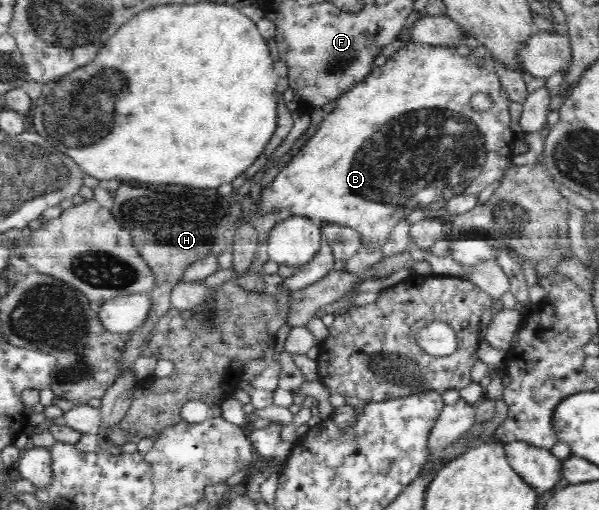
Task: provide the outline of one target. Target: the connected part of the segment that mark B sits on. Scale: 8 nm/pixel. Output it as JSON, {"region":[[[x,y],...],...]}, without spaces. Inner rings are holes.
{"region":[[[419,42],[403,44],[389,58],[383,59],[382,65],[377,64],[372,73],[368,74],[368,77],[365,77],[358,82],[358,85],[354,85],[352,89],[337,99],[334,110],[324,117],[316,132],[299,149],[297,155],[293,155],[290,162],[282,168],[282,171],[265,185],[257,203],[256,216],[266,215],[270,211],[281,211],[283,218],[301,215],[310,219],[320,219],[321,222],[327,221],[328,223],[347,225],[358,231],[363,245],[382,247],[390,237],[392,227],[404,220],[404,217],[407,217],[411,210],[423,209],[424,207],[429,207],[432,210],[440,209],[454,196],[460,194],[478,195],[483,190],[491,190],[498,184],[504,177],[506,170],[512,166],[512,145],[516,137],[512,127],[510,127],[509,106],[511,103],[510,96],[502,87],[500,77],[497,76],[495,59],[484,45],[478,45],[474,50],[470,50],[465,43],[460,43],[460,45],[428,45]],[[476,93],[485,93],[492,99],[492,107],[488,111],[479,113],[472,108],[470,99]]]}

